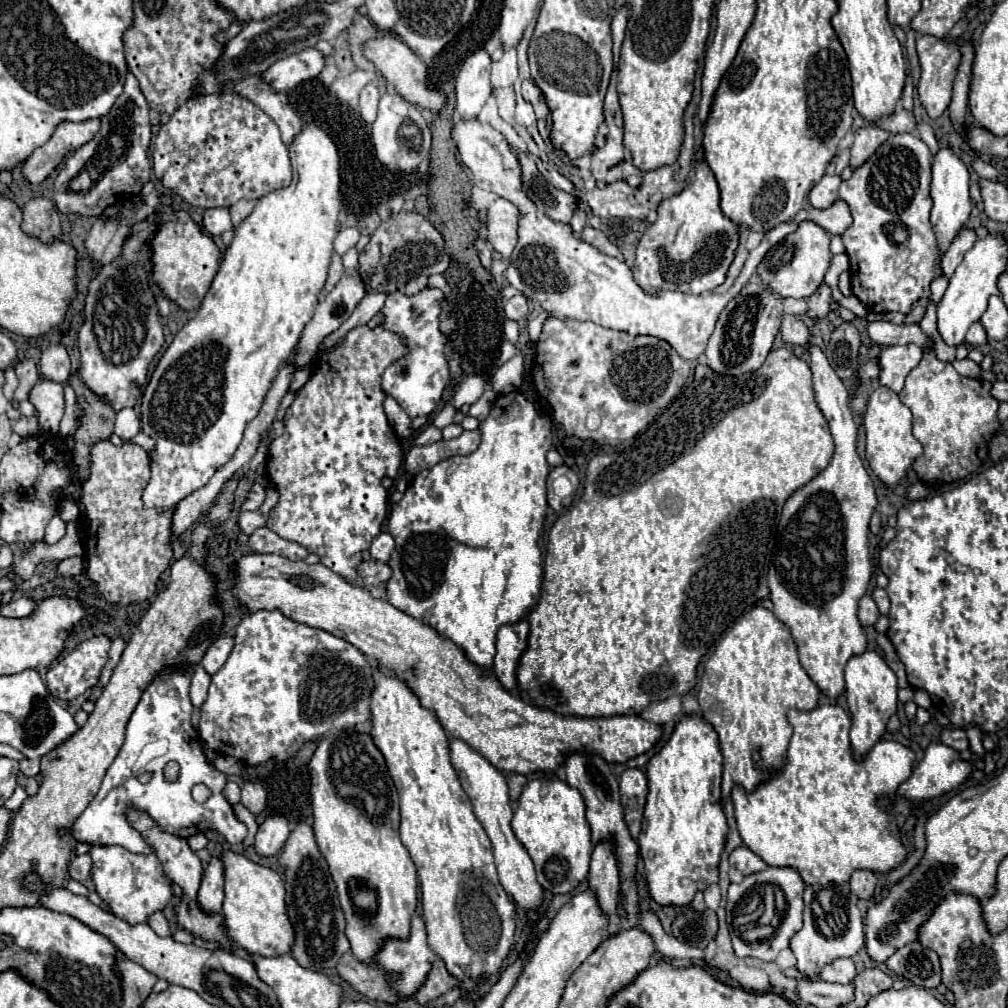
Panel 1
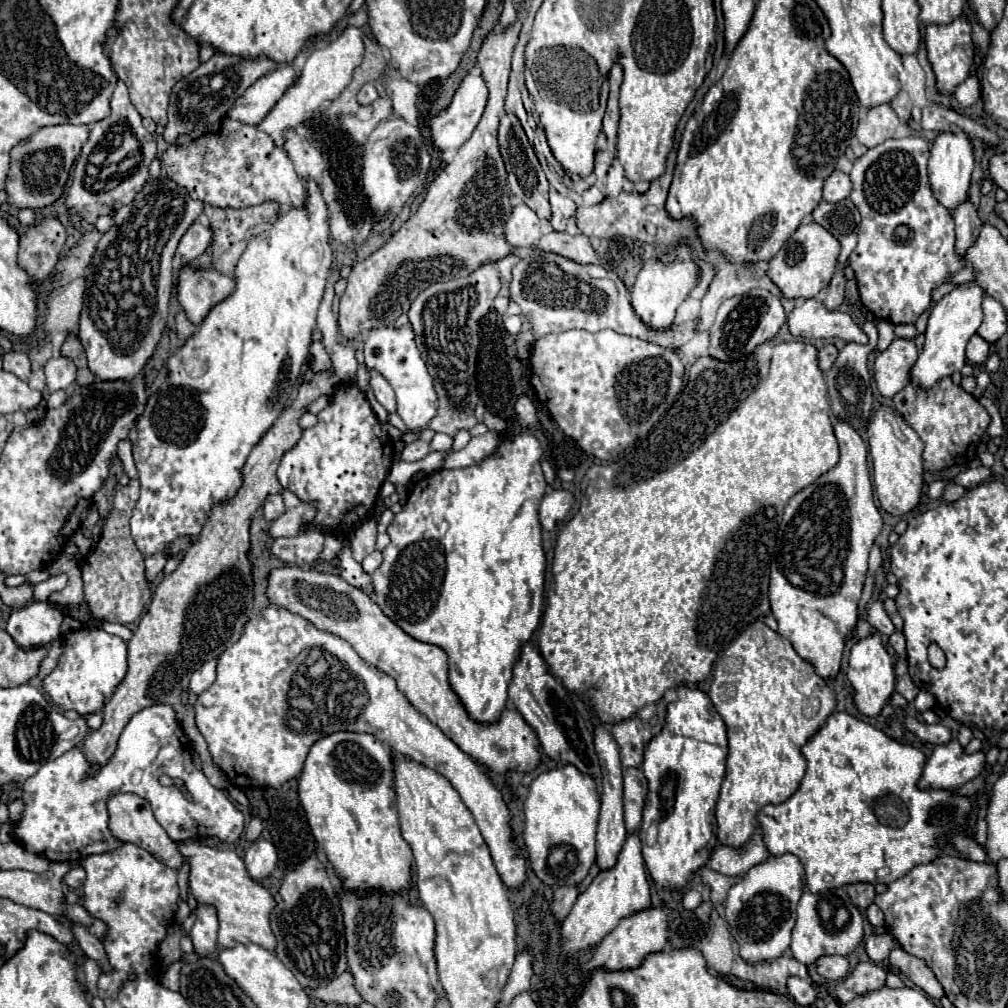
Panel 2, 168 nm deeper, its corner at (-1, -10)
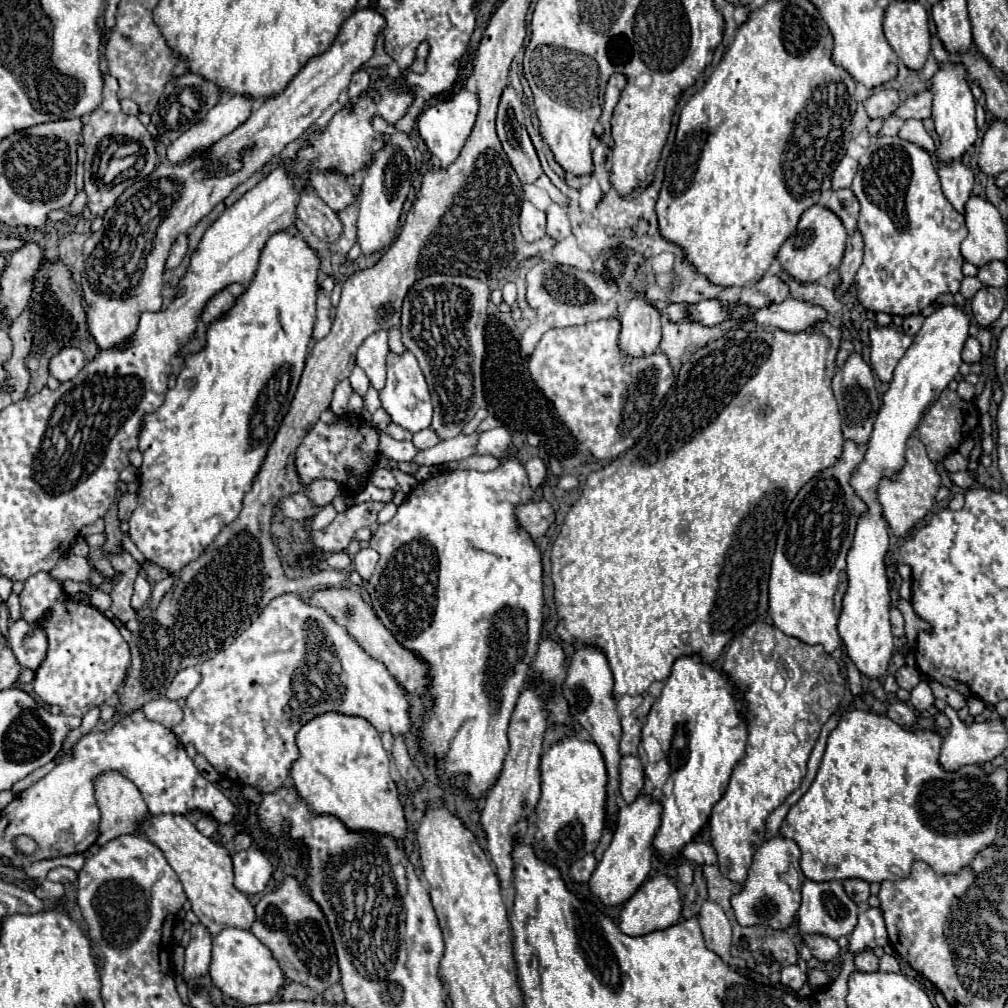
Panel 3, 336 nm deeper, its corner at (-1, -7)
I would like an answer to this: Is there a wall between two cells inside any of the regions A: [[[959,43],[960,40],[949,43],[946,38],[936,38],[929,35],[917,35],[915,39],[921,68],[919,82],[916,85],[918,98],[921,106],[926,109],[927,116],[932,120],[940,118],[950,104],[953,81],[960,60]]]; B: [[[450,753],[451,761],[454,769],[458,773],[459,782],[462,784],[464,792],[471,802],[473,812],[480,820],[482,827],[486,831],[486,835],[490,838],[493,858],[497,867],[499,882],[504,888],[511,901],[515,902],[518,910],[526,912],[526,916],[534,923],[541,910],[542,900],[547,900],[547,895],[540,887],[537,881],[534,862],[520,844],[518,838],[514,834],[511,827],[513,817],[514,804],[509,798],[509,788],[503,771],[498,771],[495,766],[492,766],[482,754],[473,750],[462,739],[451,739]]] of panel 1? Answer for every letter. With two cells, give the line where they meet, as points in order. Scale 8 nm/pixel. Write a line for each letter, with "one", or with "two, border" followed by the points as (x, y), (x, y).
A: one
B: one

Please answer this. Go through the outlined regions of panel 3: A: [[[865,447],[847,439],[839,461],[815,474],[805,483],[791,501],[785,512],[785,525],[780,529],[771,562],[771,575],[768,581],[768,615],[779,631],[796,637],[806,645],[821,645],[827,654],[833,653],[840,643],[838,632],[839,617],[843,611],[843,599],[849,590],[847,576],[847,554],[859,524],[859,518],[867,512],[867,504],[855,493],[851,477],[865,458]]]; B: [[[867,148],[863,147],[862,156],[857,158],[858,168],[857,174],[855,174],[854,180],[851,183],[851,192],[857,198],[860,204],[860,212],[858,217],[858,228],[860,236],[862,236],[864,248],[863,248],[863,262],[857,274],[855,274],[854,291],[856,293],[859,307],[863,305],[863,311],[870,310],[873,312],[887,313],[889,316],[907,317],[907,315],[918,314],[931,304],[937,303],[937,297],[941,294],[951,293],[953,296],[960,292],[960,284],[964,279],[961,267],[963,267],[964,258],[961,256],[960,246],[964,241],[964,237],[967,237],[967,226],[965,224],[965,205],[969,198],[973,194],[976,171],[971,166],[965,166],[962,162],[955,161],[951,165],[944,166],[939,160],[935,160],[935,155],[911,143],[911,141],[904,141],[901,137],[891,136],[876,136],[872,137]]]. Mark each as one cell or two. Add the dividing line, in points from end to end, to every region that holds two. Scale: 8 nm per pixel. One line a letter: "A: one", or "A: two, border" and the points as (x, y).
A: one
B: two, border (935, 160), (936, 173), (943, 196), (963, 216)

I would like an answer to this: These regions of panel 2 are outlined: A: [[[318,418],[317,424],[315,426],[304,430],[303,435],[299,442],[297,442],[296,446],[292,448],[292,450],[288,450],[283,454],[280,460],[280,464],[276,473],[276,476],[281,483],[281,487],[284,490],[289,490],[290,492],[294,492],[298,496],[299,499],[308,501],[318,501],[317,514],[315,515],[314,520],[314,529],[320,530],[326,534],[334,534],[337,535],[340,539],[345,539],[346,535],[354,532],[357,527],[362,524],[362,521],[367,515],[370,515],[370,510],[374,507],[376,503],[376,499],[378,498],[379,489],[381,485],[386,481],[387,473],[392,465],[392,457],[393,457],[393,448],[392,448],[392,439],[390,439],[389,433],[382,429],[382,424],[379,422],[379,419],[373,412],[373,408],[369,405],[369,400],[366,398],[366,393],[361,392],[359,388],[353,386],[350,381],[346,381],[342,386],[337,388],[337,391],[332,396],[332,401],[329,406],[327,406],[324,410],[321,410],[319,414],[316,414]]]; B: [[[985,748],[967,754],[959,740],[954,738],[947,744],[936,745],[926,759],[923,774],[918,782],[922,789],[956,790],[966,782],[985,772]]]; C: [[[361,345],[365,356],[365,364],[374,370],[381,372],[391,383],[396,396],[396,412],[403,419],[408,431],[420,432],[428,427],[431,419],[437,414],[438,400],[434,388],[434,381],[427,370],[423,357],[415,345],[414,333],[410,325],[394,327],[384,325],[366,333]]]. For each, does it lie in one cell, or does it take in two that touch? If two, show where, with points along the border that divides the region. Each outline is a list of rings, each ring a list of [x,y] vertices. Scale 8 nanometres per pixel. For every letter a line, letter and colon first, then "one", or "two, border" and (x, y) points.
A: one
B: one
C: one

